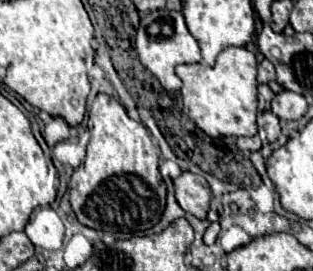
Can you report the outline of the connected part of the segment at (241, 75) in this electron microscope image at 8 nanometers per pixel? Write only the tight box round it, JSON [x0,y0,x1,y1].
[176,47,258,137]

